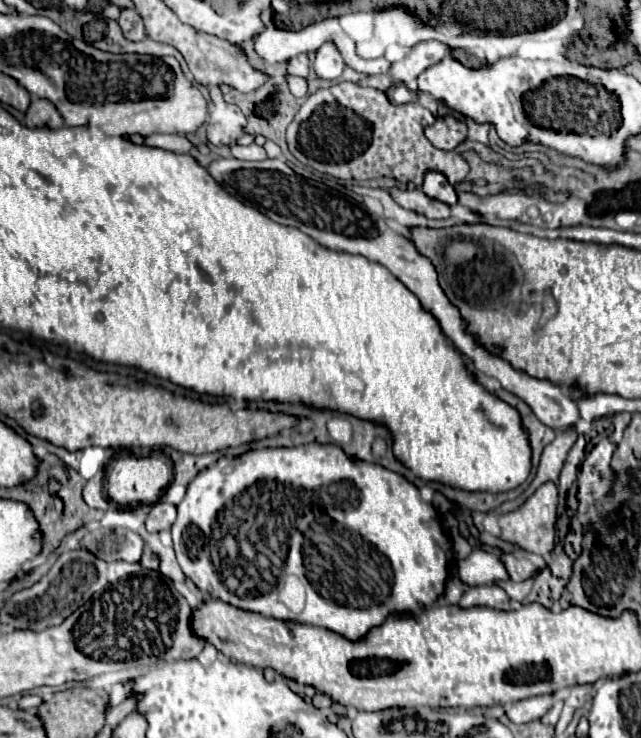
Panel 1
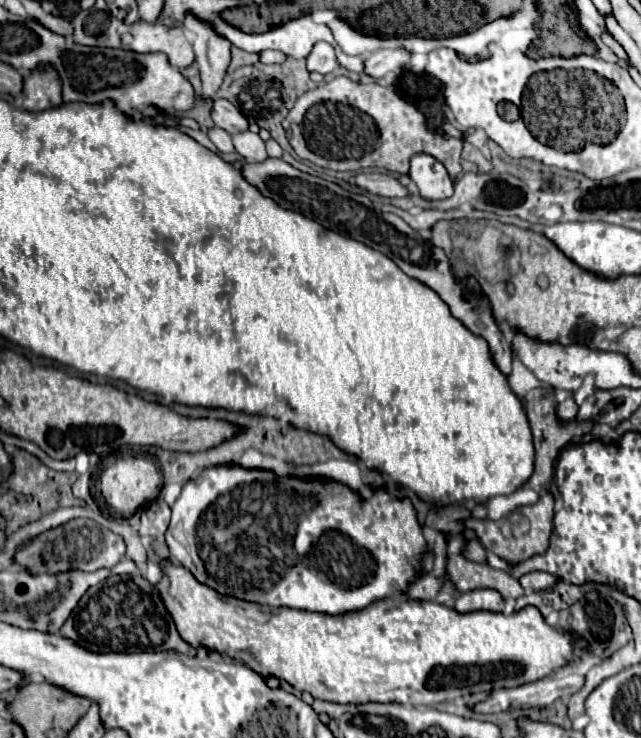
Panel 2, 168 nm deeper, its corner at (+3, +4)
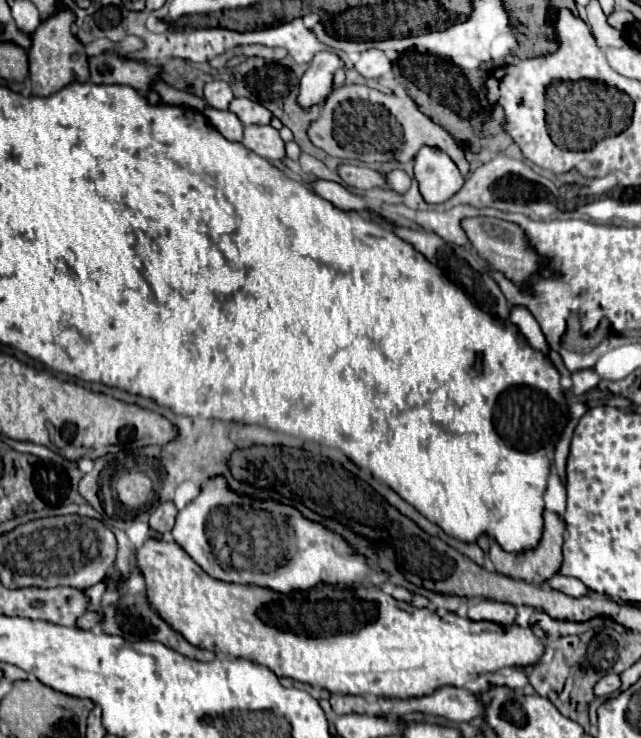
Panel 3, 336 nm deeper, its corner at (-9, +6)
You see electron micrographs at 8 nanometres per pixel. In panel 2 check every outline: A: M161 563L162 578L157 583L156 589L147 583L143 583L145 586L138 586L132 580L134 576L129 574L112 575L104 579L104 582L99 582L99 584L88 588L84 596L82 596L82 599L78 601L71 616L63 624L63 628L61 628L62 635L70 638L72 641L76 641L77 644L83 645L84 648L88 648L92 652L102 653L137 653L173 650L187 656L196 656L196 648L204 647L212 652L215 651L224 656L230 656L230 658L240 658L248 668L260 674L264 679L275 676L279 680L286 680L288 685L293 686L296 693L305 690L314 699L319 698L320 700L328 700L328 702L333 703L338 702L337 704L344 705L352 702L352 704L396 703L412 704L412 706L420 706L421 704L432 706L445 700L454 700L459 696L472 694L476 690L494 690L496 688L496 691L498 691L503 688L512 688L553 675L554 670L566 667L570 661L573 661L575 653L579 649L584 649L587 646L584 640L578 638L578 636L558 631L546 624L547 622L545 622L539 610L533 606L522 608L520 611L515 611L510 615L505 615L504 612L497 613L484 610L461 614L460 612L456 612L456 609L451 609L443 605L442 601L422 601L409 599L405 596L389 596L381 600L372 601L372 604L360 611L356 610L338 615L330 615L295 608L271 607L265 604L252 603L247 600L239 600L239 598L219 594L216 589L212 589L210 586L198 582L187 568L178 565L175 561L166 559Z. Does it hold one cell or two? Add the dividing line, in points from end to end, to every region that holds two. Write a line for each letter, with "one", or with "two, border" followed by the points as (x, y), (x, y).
A: two, border (156, 589), (163, 606), (171, 617), (175, 630), (195, 649)

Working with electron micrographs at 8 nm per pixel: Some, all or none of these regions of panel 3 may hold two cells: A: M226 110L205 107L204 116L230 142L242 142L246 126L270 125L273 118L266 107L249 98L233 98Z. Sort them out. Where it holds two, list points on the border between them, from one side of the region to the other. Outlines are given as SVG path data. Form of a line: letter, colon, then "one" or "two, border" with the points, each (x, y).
A: two, border (226, 109), (231, 111), (245, 126)

